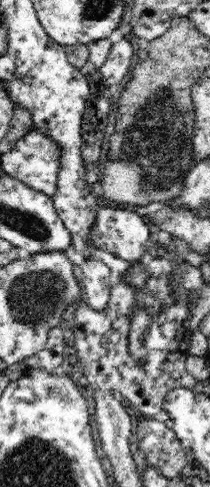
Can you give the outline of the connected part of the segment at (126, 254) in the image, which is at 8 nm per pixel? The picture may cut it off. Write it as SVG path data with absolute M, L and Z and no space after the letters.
M98 207L89 240L96 248L112 252L130 264L137 264L145 251L152 250L154 237L135 211Z

